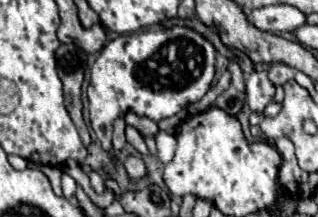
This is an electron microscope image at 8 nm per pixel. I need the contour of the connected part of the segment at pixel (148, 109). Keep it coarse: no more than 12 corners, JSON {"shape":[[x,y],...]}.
{"shape":[[190,27],[120,35],[90,71],[104,151],[130,109],[198,103],[216,51]]}

